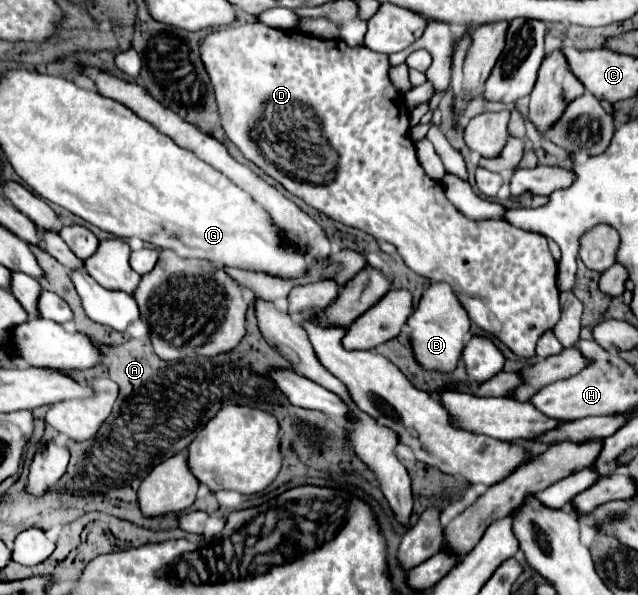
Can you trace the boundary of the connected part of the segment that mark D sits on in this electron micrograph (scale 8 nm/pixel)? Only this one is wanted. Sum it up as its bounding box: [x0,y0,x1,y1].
[200,22,560,358]

